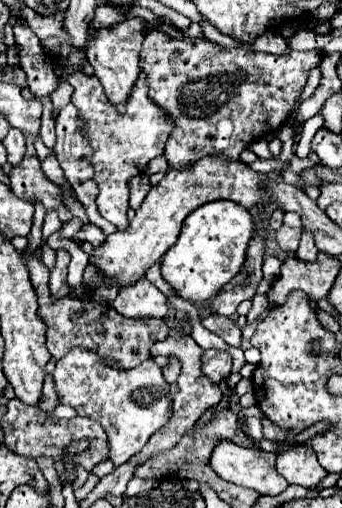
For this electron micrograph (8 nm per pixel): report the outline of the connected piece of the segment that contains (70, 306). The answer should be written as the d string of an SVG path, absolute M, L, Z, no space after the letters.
M35 203L33 229L27 235L27 249L23 249L21 255L25 255L25 265L29 267L31 283L37 293L37 301L39 301L37 315L47 325L45 347L49 349L51 357L57 361L57 359L65 357L73 347L91 347L91 351L97 351L97 355L101 355L105 359L105 363L109 363L109 367L117 367L117 369L133 369L139 363L143 363L145 359L149 359L149 347L153 343L165 339L169 333L169 327L165 325L163 319L149 319L149 323L127 319L127 317L119 315L111 305L99 303L93 299L91 301L83 301L77 297L51 299L49 287L47 287L49 269L43 265L43 261L39 257L35 257L35 251L43 243L43 239L41 239L43 217L45 217L45 209L41 207L41 203Z

